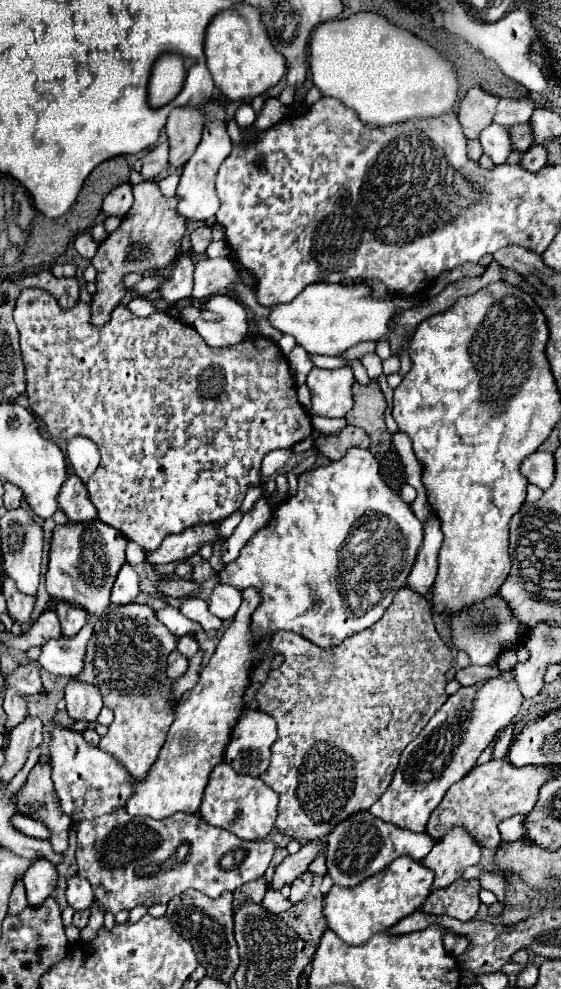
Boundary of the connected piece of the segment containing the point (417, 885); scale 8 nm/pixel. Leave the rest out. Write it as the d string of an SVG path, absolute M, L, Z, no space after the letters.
M399 856L399 860L393 860L387 868L359 882L355 888L335 884L323 898L323 916L329 928L337 932L343 942L357 946L367 942L373 934L387 932L399 920L421 908L431 894L433 880L435 874L431 874L421 862L411 860L409 856Z

